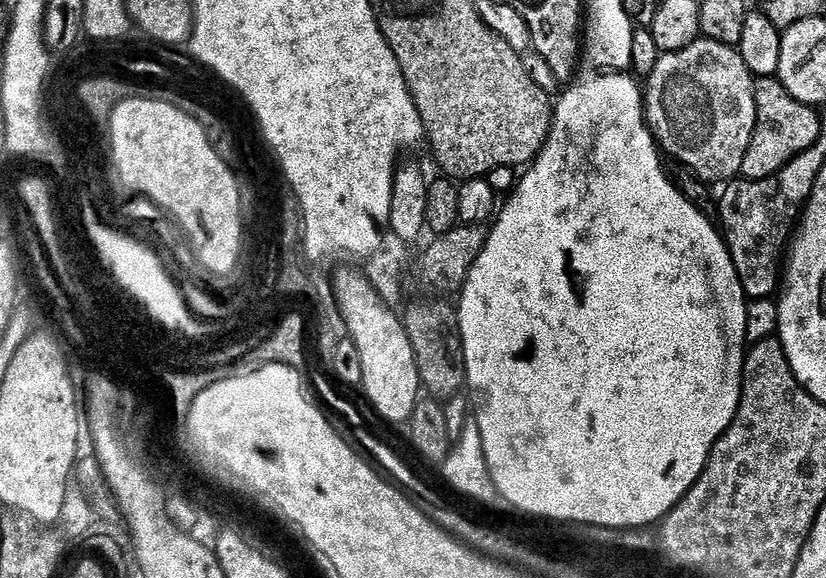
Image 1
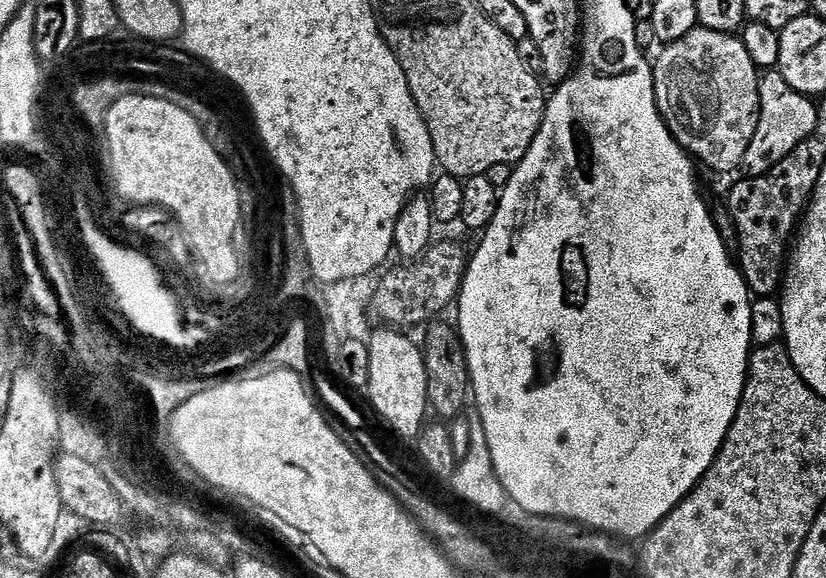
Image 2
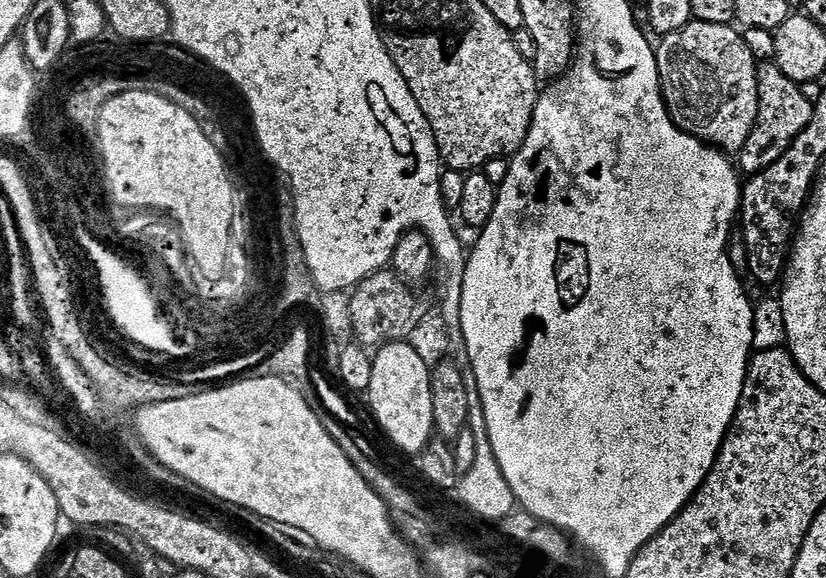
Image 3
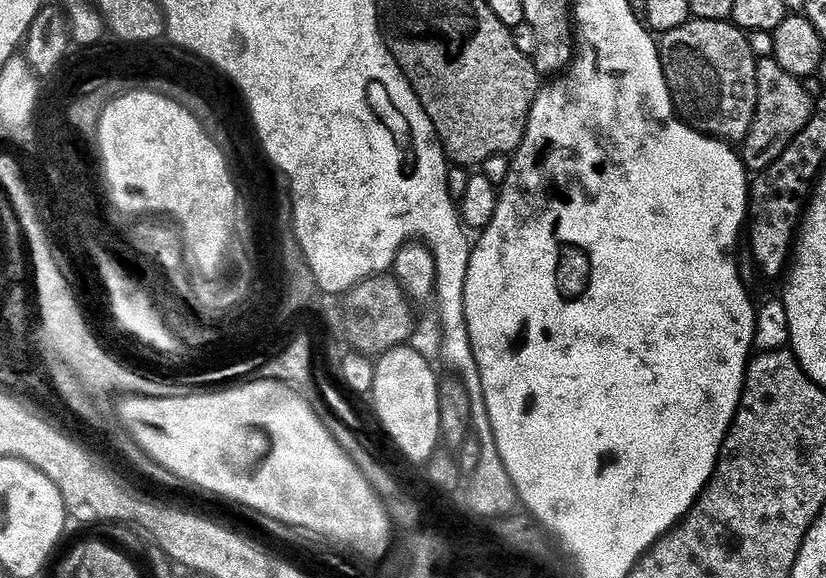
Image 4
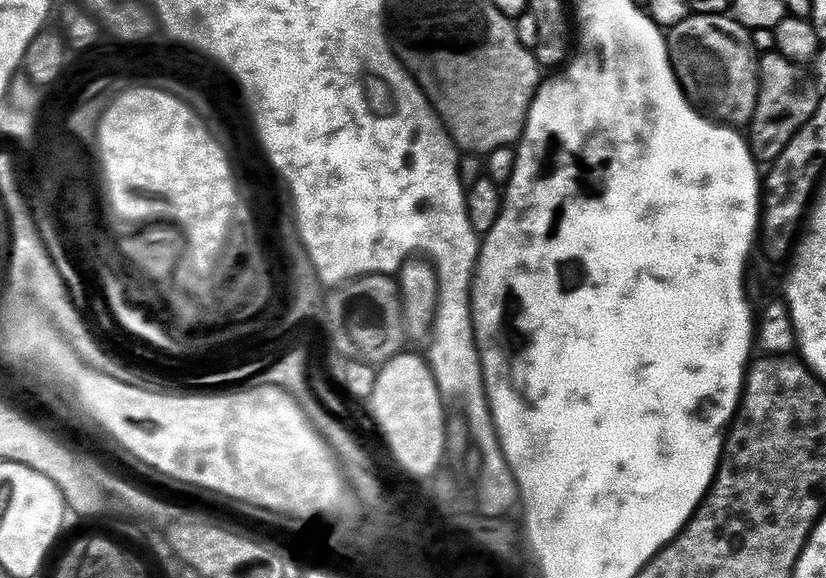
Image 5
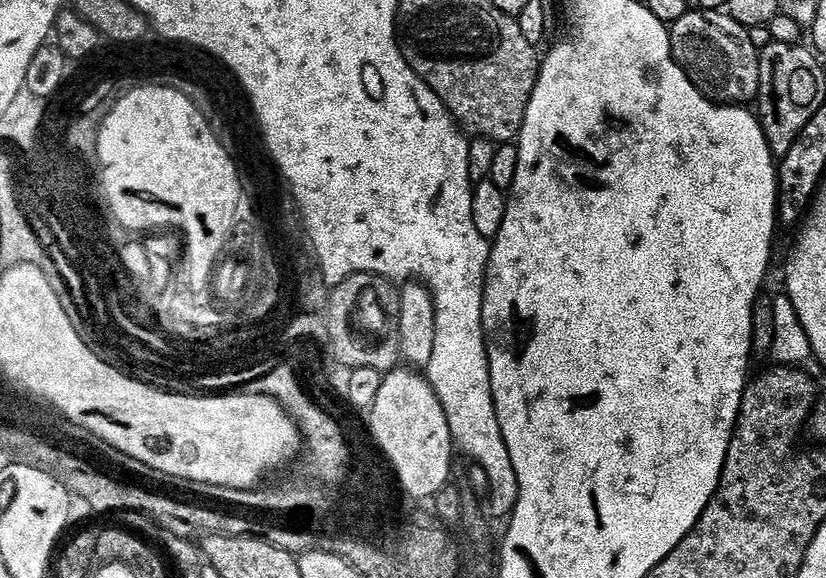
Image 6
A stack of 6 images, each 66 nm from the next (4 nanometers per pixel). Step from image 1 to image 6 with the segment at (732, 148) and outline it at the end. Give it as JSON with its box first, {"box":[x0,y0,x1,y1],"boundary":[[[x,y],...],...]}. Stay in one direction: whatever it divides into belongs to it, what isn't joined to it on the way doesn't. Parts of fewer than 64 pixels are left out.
{"box":[670,10,760,106],"boundary":[[[689,10],[671,25],[670,35],[672,56],[707,100],[715,100],[717,104],[748,106],[759,97],[760,53],[754,42],[750,42],[748,29],[734,22],[727,11]]]}

